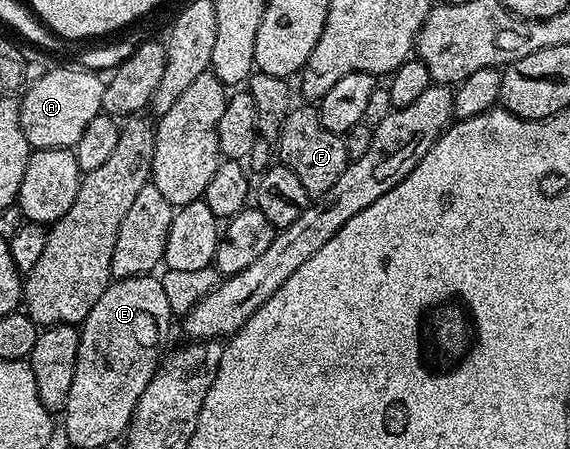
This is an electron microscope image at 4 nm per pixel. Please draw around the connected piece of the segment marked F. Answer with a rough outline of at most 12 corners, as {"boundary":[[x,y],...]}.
{"boundary":[[313,106],[290,110],[276,140],[281,166],[311,197],[348,162],[345,138]]}

